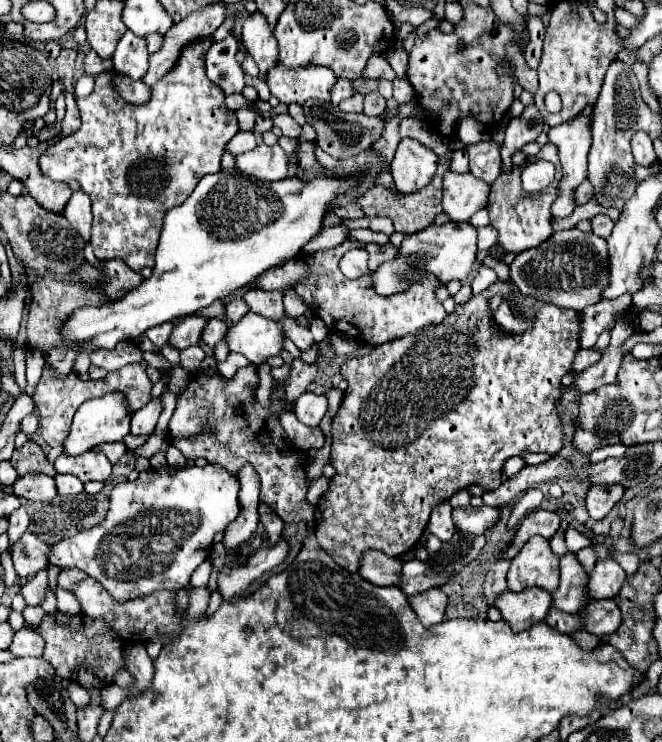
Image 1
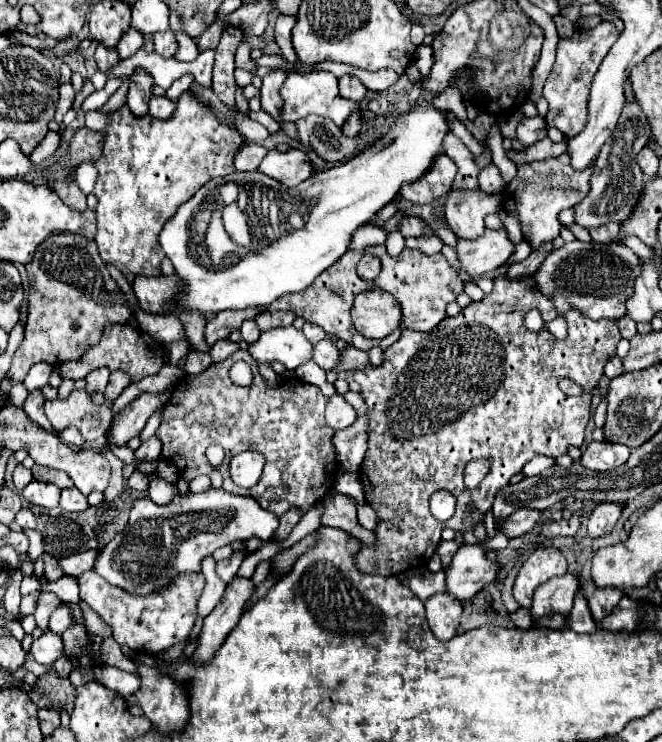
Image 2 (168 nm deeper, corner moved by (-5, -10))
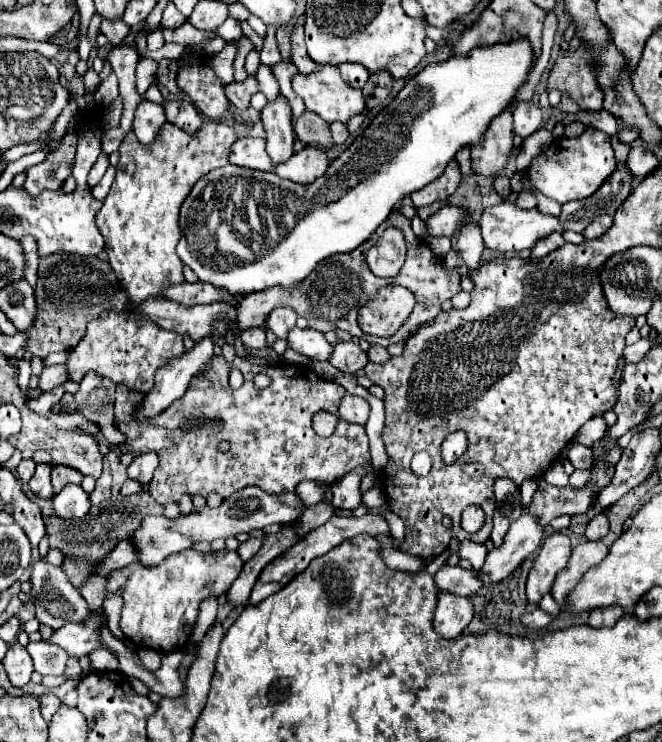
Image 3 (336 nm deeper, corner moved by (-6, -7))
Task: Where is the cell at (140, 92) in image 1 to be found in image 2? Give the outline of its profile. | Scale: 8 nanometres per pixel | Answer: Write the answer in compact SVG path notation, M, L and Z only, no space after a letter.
M151 96L149 100L149 116L165 120L173 114L175 110L175 102L171 102L167 96Z

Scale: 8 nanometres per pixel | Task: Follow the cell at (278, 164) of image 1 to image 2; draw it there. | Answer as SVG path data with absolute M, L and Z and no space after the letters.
M291 148L285 154L281 154L277 150L269 150L257 170L265 176L275 178L277 182L281 182L285 186L297 186L313 174L309 156L295 148Z

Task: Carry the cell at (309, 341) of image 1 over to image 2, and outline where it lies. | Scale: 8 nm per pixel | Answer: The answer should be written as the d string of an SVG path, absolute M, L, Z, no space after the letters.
M321 340L313 346L313 362L323 370L333 370L339 364L339 348L335 348L329 340Z

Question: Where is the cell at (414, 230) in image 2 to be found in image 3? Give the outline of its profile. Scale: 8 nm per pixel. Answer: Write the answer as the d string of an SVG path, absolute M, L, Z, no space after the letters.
M446 205L442 207L438 213L434 213L432 217L428 217L426 225L428 225L428 233L430 235L446 235L446 237L452 237L458 227L462 225L462 221L470 219L472 213L466 211L466 209L460 209L456 205Z

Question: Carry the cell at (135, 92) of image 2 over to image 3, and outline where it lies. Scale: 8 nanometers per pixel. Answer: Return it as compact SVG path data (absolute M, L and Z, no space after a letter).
M142 101L138 105L136 117L134 117L134 133L142 145L152 143L158 137L160 127L164 123L166 123L166 113L162 105L156 105L150 101Z

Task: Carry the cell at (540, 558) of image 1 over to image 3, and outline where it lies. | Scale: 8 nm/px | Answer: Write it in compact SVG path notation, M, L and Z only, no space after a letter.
M554 533L544 539L526 581L526 597L530 603L538 603L546 593L550 593L556 573L568 565L570 555L572 541L568 535Z

